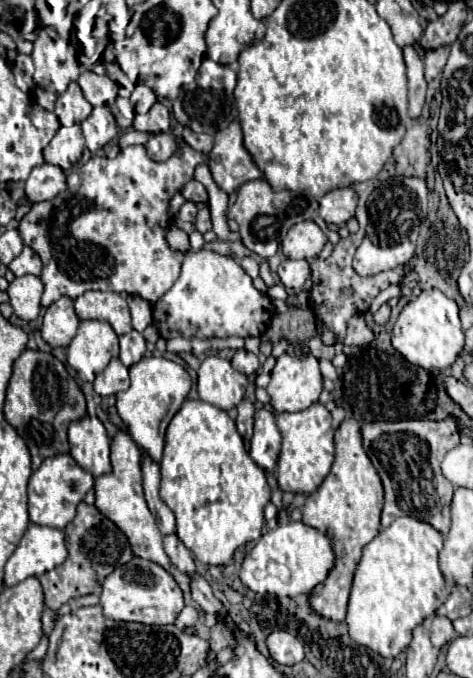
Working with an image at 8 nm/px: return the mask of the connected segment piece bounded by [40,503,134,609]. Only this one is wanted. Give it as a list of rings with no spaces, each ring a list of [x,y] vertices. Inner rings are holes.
[[[80,503],[74,521],[64,529],[64,533],[66,533],[66,543],[68,543],[68,559],[62,563],[62,569],[56,567],[40,577],[40,583],[44,587],[46,605],[50,609],[58,609],[60,605],[80,595],[100,593],[98,585],[102,585],[102,581],[116,567],[128,563],[134,557],[126,535],[110,519],[106,519],[96,507],[90,507],[86,503]],[[92,569],[96,575],[92,575]],[[92,581],[96,581],[96,585]]]

